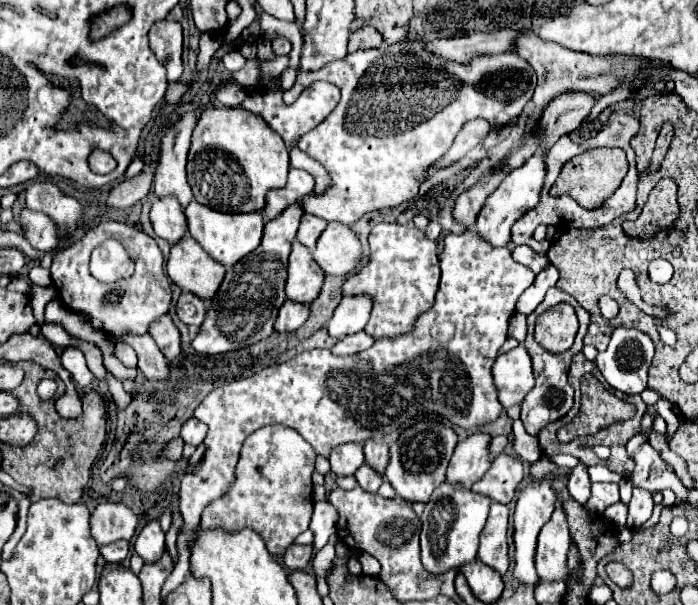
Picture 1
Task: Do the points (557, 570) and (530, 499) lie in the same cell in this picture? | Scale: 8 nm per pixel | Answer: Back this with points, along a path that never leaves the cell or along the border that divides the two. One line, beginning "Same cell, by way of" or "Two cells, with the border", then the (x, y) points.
Two cells, with the border (542, 581), (535, 567), (537, 537), (555, 510)

